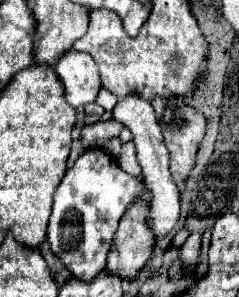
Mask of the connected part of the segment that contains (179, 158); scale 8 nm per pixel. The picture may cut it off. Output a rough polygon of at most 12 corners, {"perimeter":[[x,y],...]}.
{"perimeter":[[180,97],[152,107],[182,193],[196,165],[206,117]]}

